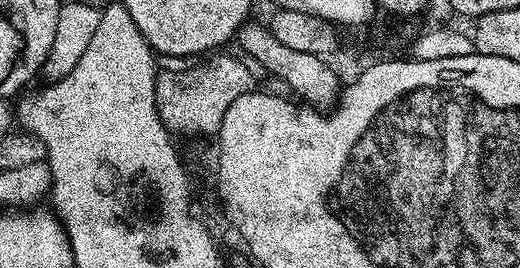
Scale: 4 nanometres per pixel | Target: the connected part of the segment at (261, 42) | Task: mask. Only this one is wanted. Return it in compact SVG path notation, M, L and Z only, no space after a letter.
M247 20L239 27L236 42L242 45L242 54L252 60L260 60L263 71L274 75L288 84L292 95L297 96L305 105L313 106L319 112L326 112L338 101L340 81L325 63L324 57L308 52L295 52L293 48L284 48L276 36L272 36L269 25L262 26L255 20Z

